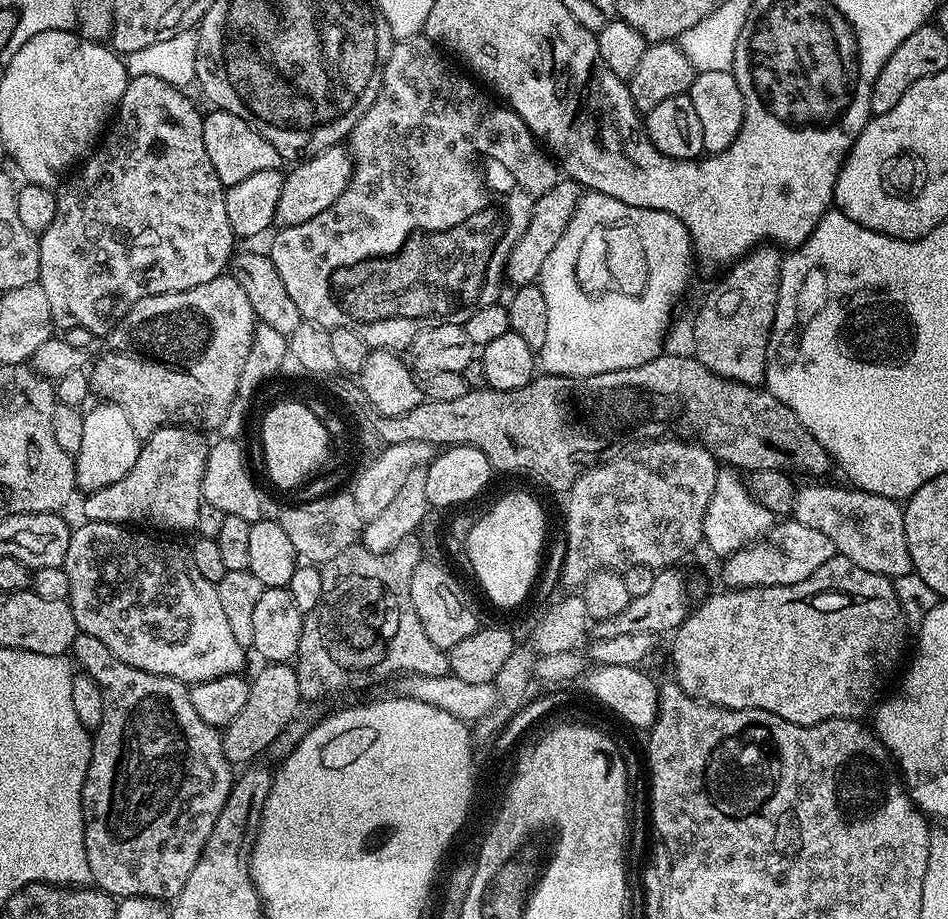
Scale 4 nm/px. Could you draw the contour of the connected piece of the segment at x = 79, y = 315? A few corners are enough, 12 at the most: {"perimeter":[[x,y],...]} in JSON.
{"perimeter":[[131,77],[56,192],[57,329],[225,275],[226,189],[179,87]]}

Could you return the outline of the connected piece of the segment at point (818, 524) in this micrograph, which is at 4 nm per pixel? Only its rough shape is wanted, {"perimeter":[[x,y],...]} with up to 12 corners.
{"perimeter":[[828,482],[796,489],[791,519],[854,566],[913,571],[897,501]]}

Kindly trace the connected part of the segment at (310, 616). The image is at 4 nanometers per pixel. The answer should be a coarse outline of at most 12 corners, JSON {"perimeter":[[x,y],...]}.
{"perimeter":[[411,535],[320,568],[294,661],[305,701],[449,675],[422,630]]}

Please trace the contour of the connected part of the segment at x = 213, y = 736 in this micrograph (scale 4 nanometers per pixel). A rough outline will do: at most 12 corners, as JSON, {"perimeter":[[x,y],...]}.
{"perimeter":[[77,631],[102,690],[91,883],[180,895],[234,765],[181,680]]}

